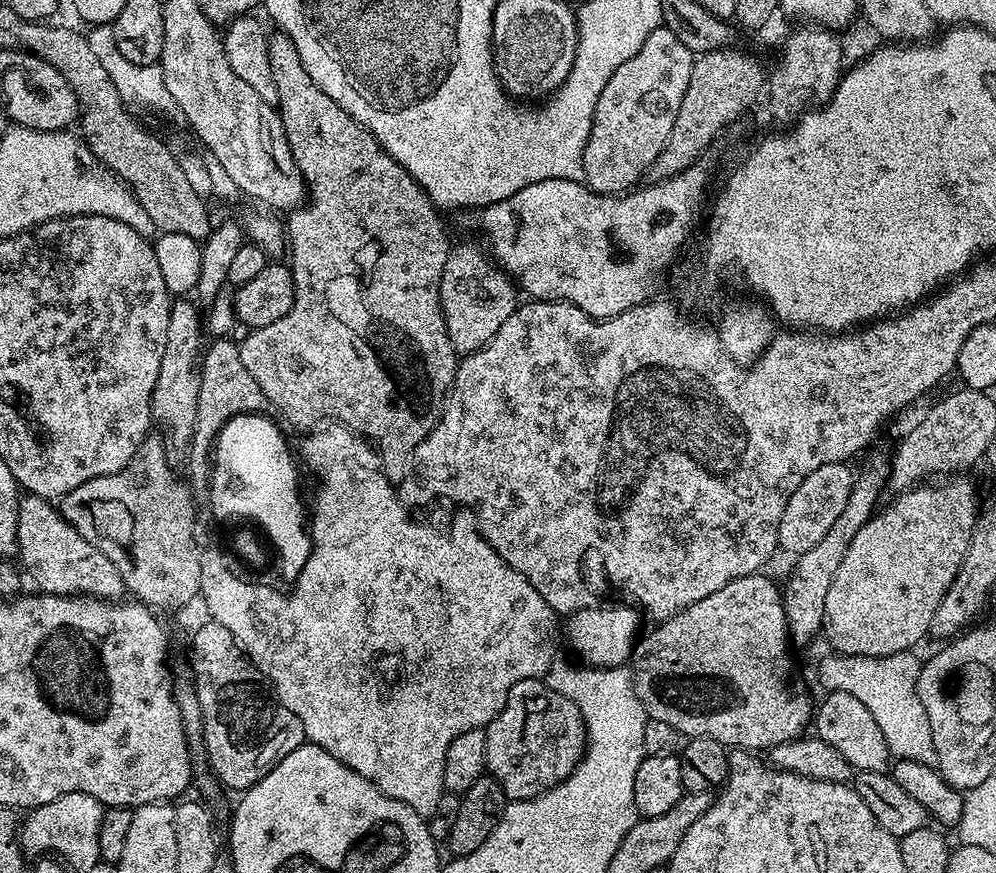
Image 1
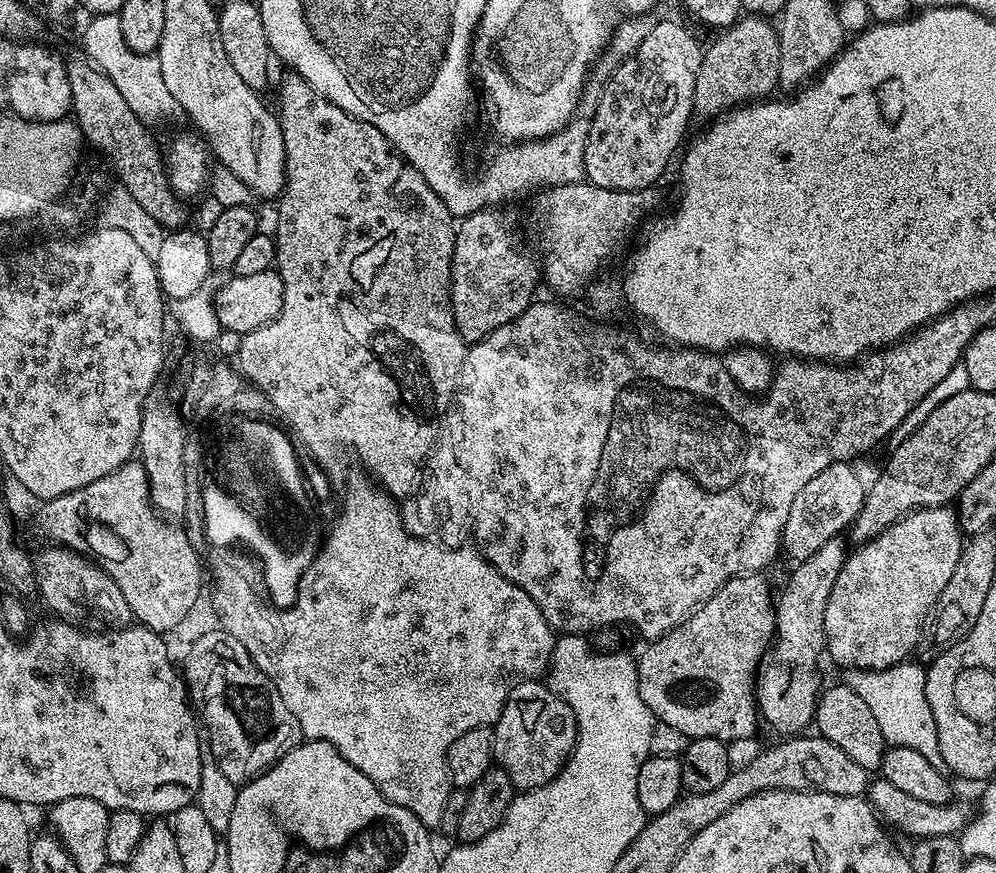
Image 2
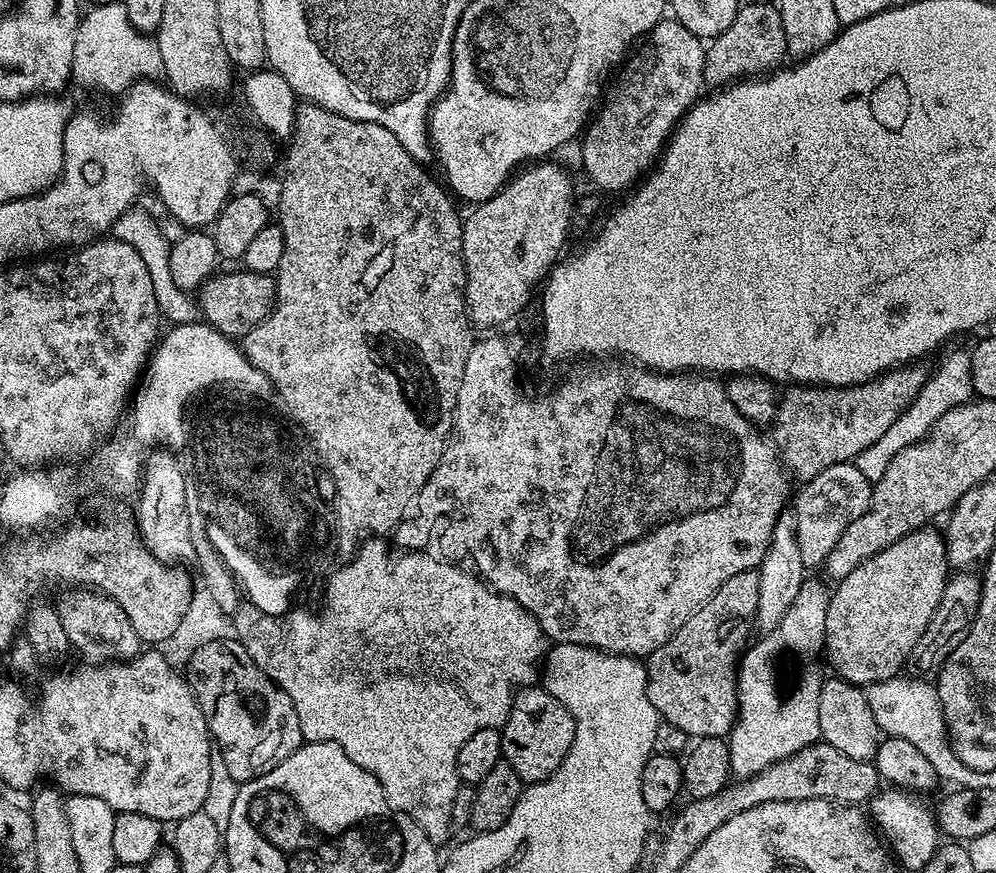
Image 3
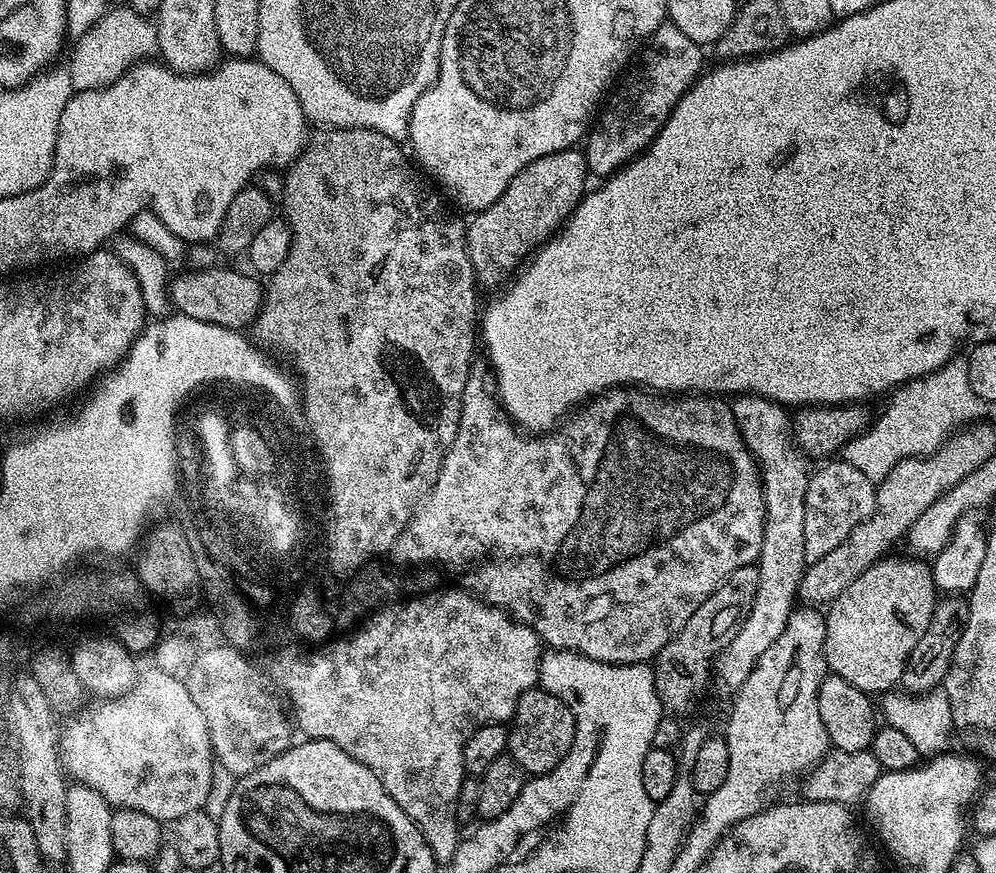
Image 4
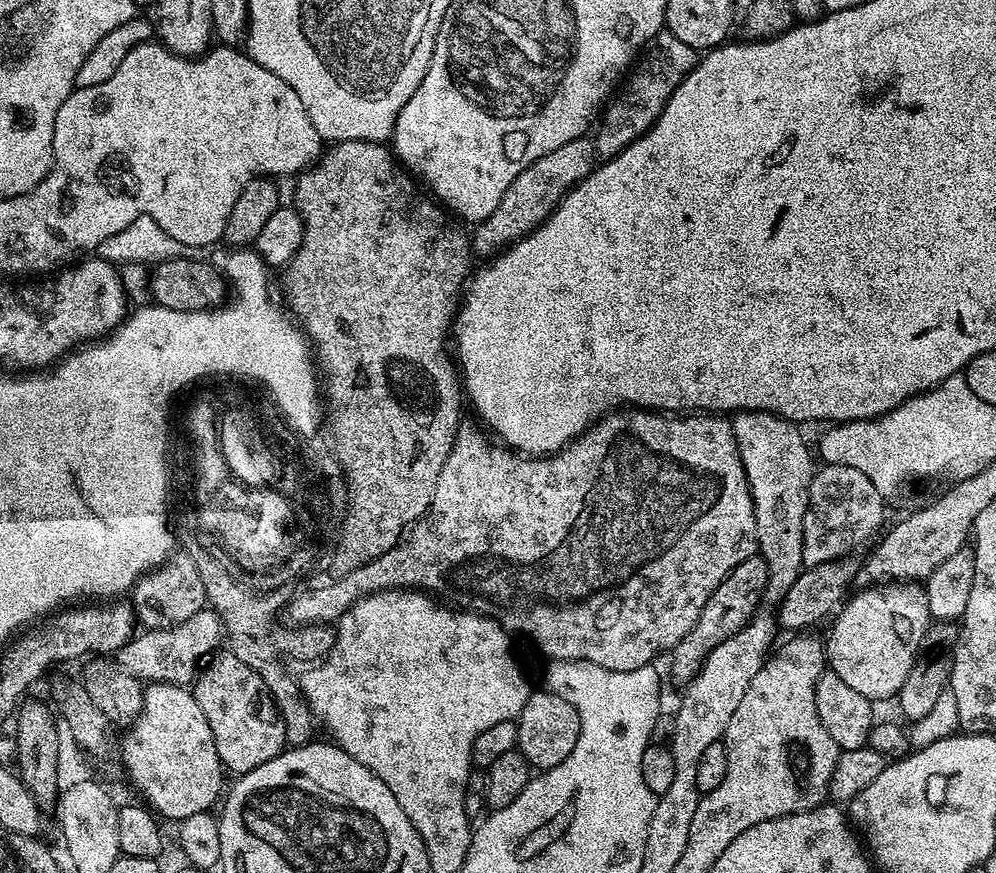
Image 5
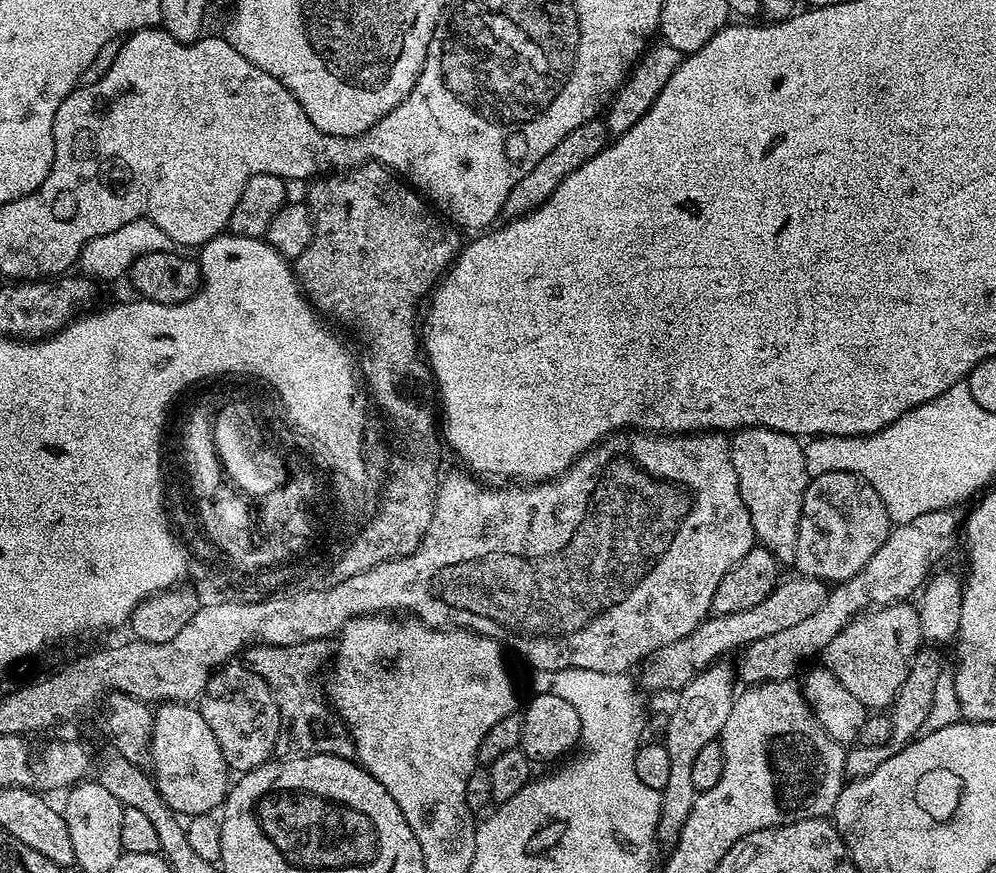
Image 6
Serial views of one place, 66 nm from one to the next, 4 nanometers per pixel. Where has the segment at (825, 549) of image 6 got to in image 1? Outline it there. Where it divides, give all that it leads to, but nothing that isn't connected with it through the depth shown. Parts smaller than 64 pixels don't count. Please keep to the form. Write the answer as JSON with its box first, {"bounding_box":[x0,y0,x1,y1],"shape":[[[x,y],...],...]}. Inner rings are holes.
{"bounding_box":[778,463,854,554],"shape":[[[847,463],[818,466],[818,470],[814,470],[814,474],[806,477],[802,486],[790,494],[786,510],[782,510],[782,522],[778,522],[779,547],[783,551],[785,548],[791,554],[799,554],[822,542],[823,536],[838,519],[838,514],[842,514],[846,498],[850,498],[854,473],[848,467]]]}

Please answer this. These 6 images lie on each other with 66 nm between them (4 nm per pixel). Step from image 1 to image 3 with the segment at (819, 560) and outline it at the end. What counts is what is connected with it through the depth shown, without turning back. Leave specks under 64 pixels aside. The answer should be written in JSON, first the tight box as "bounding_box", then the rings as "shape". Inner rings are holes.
{"bounding_box":[727,578,830,777],"shape":[[[805,578],[778,626],[763,633],[760,639],[764,640],[753,643],[738,662],[736,693],[740,710],[736,713],[736,725],[727,737],[733,777],[753,776],[821,739],[818,698],[825,677],[820,676],[820,660],[822,664],[826,652],[826,610],[830,595],[829,585],[821,580]]]}

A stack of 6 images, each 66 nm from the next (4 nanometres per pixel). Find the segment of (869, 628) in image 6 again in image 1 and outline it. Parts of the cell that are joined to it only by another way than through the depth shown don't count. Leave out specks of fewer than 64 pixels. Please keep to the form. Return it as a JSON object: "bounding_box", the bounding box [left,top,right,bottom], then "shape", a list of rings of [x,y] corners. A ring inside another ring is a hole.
{"bounding_box":[824,480,978,656],"shape":[[[952,480],[945,488],[920,487],[924,486],[913,486],[899,493],[893,504],[886,505],[887,503],[885,503],[883,505],[883,508],[885,507],[884,513],[882,513],[882,508],[879,514],[874,514],[865,522],[862,530],[858,530],[858,534],[854,534],[854,542],[850,542],[850,550],[846,550],[846,558],[842,558],[842,566],[838,566],[838,574],[834,574],[834,582],[826,594],[824,628],[826,629],[826,636],[828,632],[829,642],[836,647],[833,649],[837,653],[845,656],[889,656],[890,654],[915,649],[915,644],[923,636],[929,635],[928,627],[934,618],[934,610],[938,610],[946,590],[950,590],[950,582],[954,582],[954,578],[962,566],[962,558],[966,558],[966,546],[970,546],[970,534],[972,528],[976,525],[978,507],[976,508],[976,488],[968,480]]]}

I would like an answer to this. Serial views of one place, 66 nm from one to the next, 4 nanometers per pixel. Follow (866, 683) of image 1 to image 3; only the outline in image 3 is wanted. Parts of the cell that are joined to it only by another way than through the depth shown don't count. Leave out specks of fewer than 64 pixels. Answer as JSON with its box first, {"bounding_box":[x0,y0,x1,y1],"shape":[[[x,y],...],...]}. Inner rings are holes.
{"bounding_box":[864,674,965,786],"shape":[[[911,674],[892,676],[889,680],[867,685],[864,693],[884,736],[906,738],[906,742],[914,742],[914,746],[918,746],[918,750],[926,754],[930,766],[934,766],[941,781],[949,780],[952,786],[965,783],[964,763],[952,753],[952,743],[948,740],[948,727],[944,721],[940,700],[936,697],[935,687],[927,679]]]}

